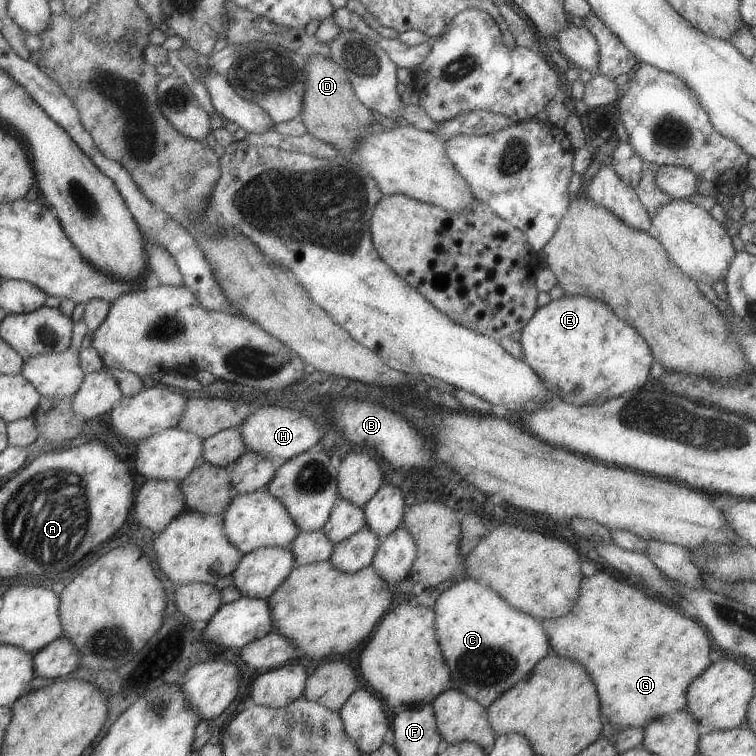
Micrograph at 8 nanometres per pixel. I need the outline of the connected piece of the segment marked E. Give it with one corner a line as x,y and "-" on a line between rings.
565,295
540,307
521,330
522,359
546,383
557,400
576,405
601,405
624,392
642,388
655,358
644,338
622,322
606,304
584,295

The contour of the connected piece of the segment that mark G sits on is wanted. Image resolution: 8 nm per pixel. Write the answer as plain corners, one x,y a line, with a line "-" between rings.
597,572
592,576
584,577
580,581
580,586
578,598
573,609
560,618
544,619
541,621
541,625
547,634
549,645
552,648
551,652
556,653
560,657
579,662
589,672
589,675
594,681
594,686
598,691
603,718
617,729
624,727
645,729
648,723
655,721
657,718
686,710
686,693
689,684
711,665
710,656
708,654
710,654
712,644
710,644
710,634
707,632
707,629
700,625
699,621
692,615
689,616
684,612
678,612
675,605
666,604
666,602
662,602
662,600
654,600
654,598
646,596
644,592
640,592
641,590
636,590
636,588
630,586
628,582
620,582
620,580
616,580
616,578
613,578
610,574
606,574
606,572

